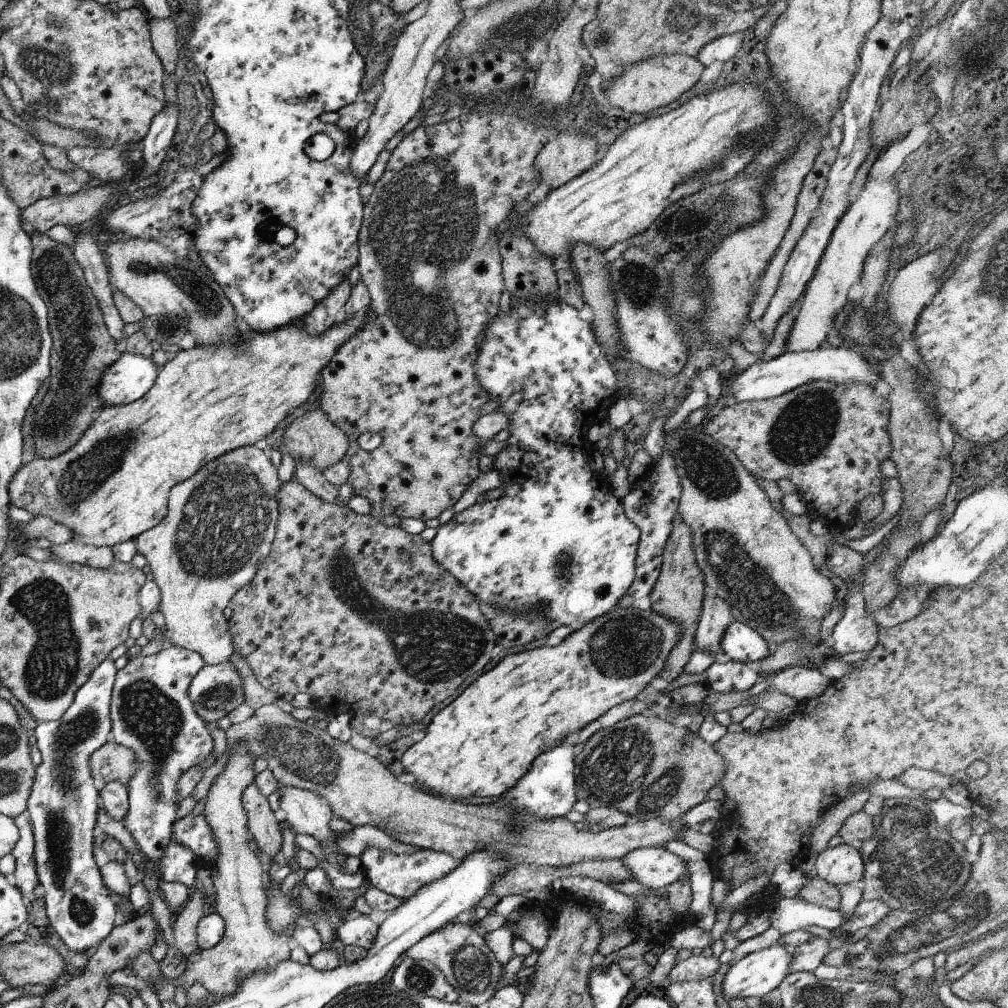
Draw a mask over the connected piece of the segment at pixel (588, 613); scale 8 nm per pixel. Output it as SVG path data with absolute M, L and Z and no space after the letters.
M557 295L551 302L511 302L509 300L509 310L506 315L497 314L489 320L489 324L483 330L483 340L477 348L477 358L473 362L473 372L477 377L477 384L485 390L487 400L498 403L495 412L501 412L509 418L507 426L508 438L507 444L497 454L492 457L492 470L495 470L499 476L502 489L502 495L499 498L475 502L461 512L453 514L445 524L436 527L436 534L429 542L432 546L433 560L445 570L471 596L473 600L483 602L491 608L501 608L507 612L529 612L533 608L541 608L541 614L545 622L553 626L569 626L572 629L578 629L598 616L603 616L605 612L616 609L615 604L619 598L625 596L625 592L631 582L635 568L633 568L639 530L625 516L620 499L613 497L609 486L605 482L602 474L593 474L587 468L587 461L590 459L590 452L596 447L586 438L586 432L591 426L605 422L607 420L608 408L616 401L619 394L618 379L619 377L611 368L610 362L606 355L603 354L601 347L593 336L590 324L581 320L577 314L577 308L559 301Z

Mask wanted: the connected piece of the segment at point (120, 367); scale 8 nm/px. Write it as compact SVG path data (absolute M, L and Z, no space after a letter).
M123 352L101 374L101 384L97 386L101 408L125 406L139 400L153 386L157 372L151 357Z

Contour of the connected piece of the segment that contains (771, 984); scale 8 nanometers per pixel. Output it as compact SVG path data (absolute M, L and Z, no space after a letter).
M777 942L760 952L748 953L731 964L720 985L725 1002L731 998L747 998L749 996L757 996L761 999L767 992L777 987L781 980L790 973L791 952L787 952L787 950L788 948Z

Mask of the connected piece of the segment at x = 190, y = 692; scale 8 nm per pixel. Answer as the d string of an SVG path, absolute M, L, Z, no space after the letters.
M231 662L215 666L204 664L187 686L187 698L193 702L193 712L203 720L203 724L219 720L229 714L243 702L243 697L241 678Z

